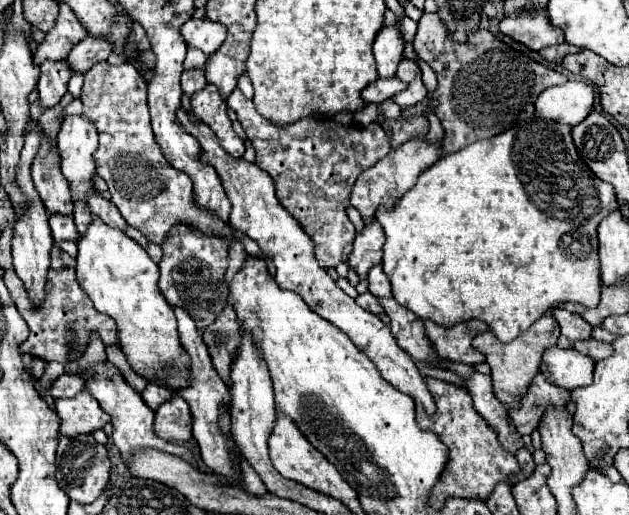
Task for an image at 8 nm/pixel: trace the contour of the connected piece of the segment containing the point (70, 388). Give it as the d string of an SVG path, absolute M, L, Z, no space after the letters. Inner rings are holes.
M62 373L62 375L52 383L50 395L52 395L54 399L58 399L58 397L74 397L78 391L84 389L84 385L86 385L86 377Z

